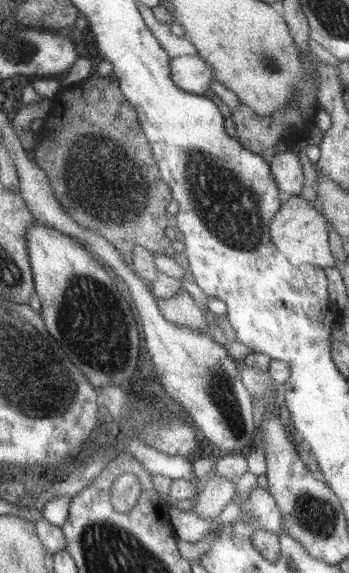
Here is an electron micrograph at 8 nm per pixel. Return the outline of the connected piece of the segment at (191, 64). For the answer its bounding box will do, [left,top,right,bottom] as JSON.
[170,56,213,95]

